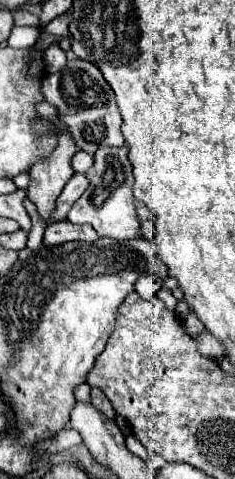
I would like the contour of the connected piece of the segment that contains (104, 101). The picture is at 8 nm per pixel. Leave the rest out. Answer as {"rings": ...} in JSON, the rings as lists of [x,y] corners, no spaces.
{"rings":[[[81,59],[67,61],[67,65],[61,71],[43,77],[41,91],[45,99],[59,109],[61,121],[69,127],[71,137],[81,151],[95,153],[97,147],[103,147],[103,145],[109,145],[109,147],[125,145],[125,139],[121,133],[121,115],[115,103],[113,89],[105,83],[105,77],[93,63],[81,61]]]}

